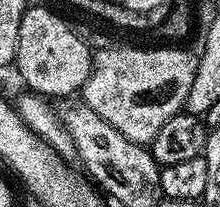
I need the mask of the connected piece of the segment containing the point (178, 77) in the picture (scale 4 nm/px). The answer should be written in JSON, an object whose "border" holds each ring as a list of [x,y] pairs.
{"border":[[[161,46],[165,48],[101,48],[93,52],[93,69],[89,72],[87,82],[81,87],[79,96],[85,101],[87,106],[91,106],[91,110],[95,110],[95,114],[99,114],[99,118],[103,118],[103,122],[111,122],[111,126],[115,126],[115,130],[119,130],[119,134],[123,134],[123,138],[131,138],[131,142],[136,144],[148,145],[153,141],[160,130],[162,121],[169,120],[171,117],[180,113],[185,107],[185,99],[191,90],[191,82],[195,78],[195,70],[197,69],[197,56],[189,53],[185,46]]]}

